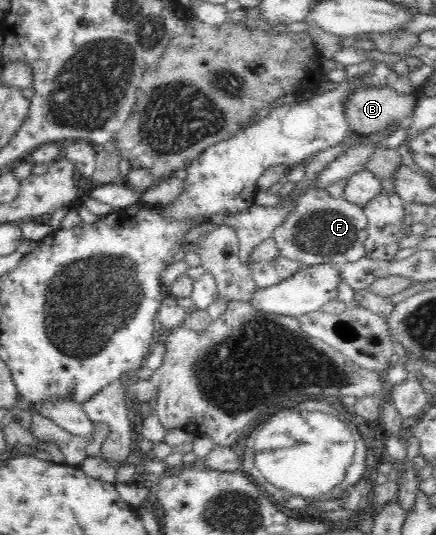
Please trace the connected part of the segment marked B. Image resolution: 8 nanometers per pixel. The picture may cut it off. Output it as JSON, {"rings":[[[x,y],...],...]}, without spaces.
{"rings":[[[389,84],[378,88],[356,88],[348,100],[344,102],[346,121],[350,129],[358,135],[374,135],[386,132],[392,124],[402,124],[412,116],[417,104],[415,92],[411,94],[398,94]]]}

